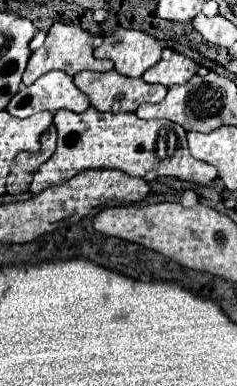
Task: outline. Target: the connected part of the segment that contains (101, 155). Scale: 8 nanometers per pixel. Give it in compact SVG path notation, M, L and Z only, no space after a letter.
M90 107L84 113L70 113L68 109L60 109L54 115L54 125L58 129L58 149L34 173L30 185L34 195L50 185L68 181L86 169L120 169L132 177L144 177L148 171L156 171L158 175L178 177L200 185L208 185L218 175L218 169L214 169L210 163L198 161L190 155L186 145L186 131L182 125L170 123L166 119L140 119L136 113L114 115Z

